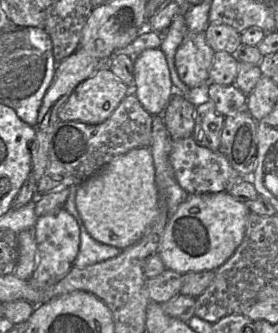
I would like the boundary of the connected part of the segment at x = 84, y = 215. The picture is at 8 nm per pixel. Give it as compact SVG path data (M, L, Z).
M150 147L134 148L115 156L77 186L76 208L87 232L100 243L123 250L143 236L157 215L159 191Z

